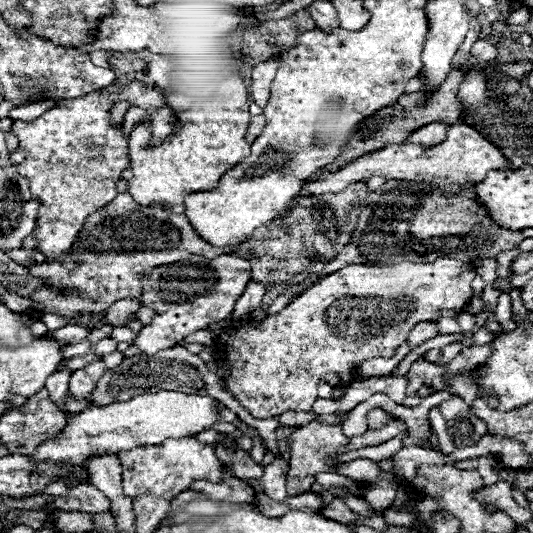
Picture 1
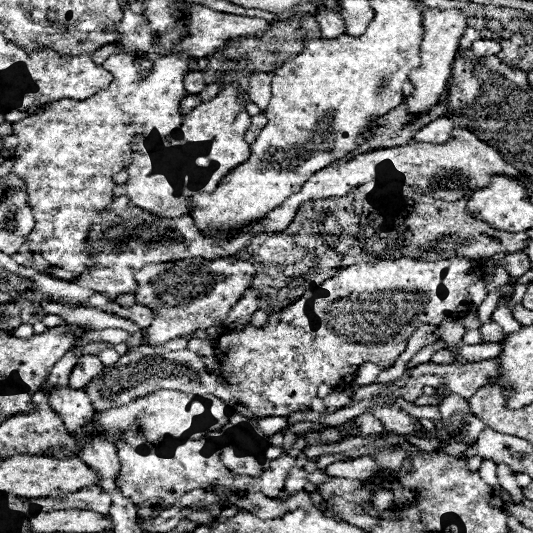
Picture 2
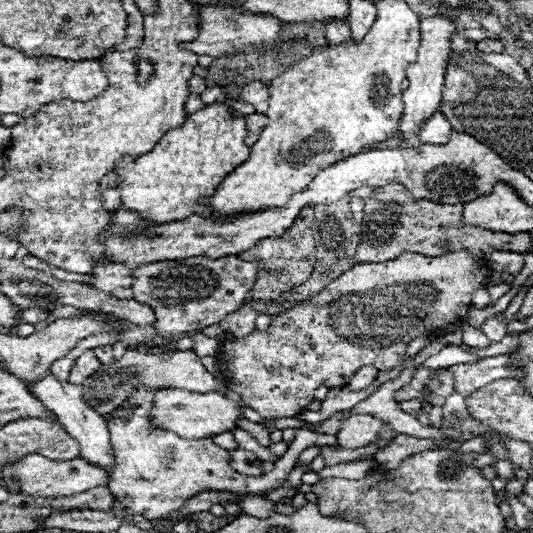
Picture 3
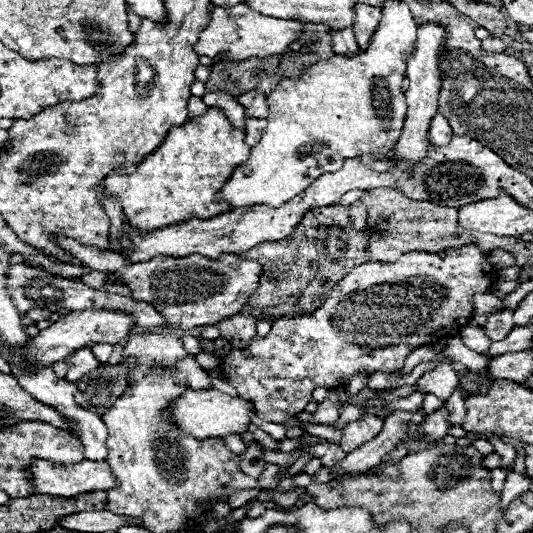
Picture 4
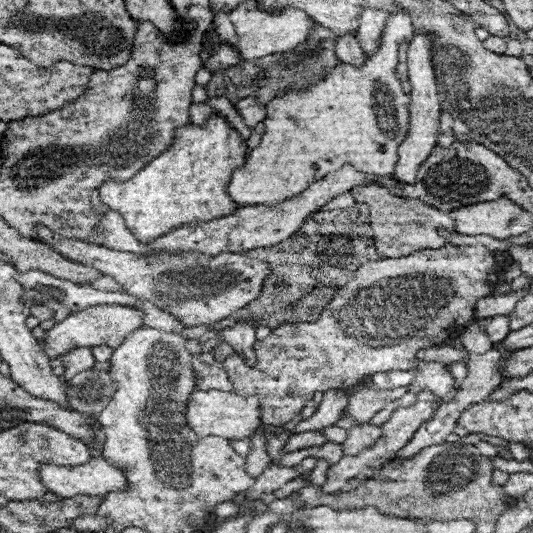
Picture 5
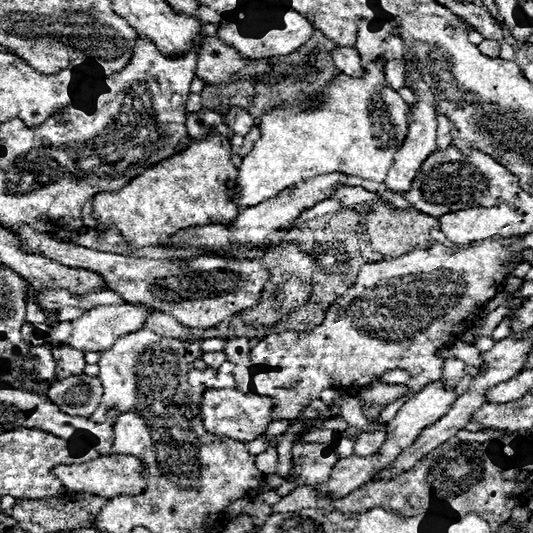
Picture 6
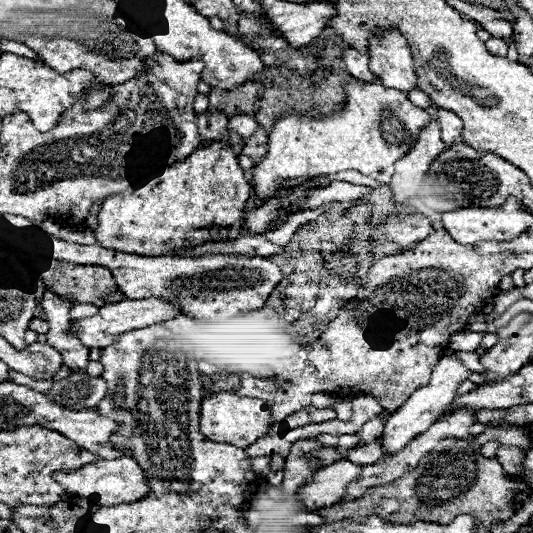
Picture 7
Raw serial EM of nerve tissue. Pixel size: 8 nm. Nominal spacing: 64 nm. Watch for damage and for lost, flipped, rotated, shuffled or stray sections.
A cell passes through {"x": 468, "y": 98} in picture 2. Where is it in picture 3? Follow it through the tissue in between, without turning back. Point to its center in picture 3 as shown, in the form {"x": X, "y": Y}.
{"x": 488, "y": 96}

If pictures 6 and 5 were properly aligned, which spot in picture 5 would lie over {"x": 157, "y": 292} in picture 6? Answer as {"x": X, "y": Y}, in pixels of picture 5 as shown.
{"x": 163, "y": 289}

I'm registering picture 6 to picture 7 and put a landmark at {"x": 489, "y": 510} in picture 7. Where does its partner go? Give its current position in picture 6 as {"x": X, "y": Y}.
{"x": 495, "y": 507}

